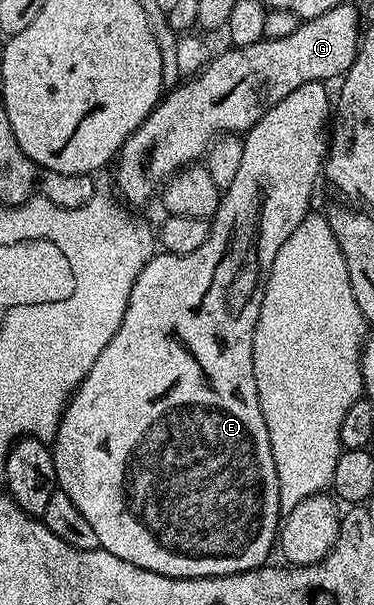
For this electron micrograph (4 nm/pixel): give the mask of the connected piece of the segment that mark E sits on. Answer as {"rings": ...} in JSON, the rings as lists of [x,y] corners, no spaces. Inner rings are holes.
{"rings":[[[322,81],[302,83],[302,87],[290,91],[286,99],[278,102],[253,129],[248,130],[243,138],[244,150],[242,163],[238,163],[238,175],[234,175],[228,188],[223,190],[220,205],[210,218],[208,238],[202,243],[202,247],[198,247],[198,251],[160,251],[150,258],[146,267],[142,267],[130,291],[120,330],[116,332],[114,339],[110,339],[110,343],[106,343],[102,355],[98,355],[94,367],[90,367],[86,379],[77,387],[68,406],[64,408],[55,442],[51,446],[59,492],[70,495],[74,507],[78,507],[82,515],[86,515],[90,527],[94,527],[94,535],[98,535],[101,549],[105,549],[110,555],[118,555],[118,559],[126,559],[126,563],[134,563],[134,567],[142,567],[146,571],[167,577],[225,577],[231,573],[245,573],[265,564],[266,539],[268,535],[277,534],[282,514],[270,439],[264,432],[262,407],[256,404],[258,387],[254,379],[252,340],[260,314],[262,282],[266,271],[276,258],[278,247],[309,216],[308,204],[312,201],[312,188],[315,187],[316,180],[321,180],[322,177],[330,140],[328,88]]]}

